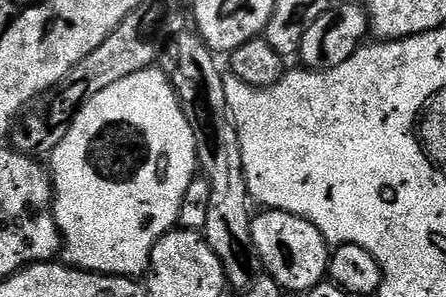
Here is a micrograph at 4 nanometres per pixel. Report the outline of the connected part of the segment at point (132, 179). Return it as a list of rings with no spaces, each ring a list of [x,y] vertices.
[[[154,66],[99,90],[77,111],[63,142],[53,149],[52,160],[53,217],[61,232],[64,263],[85,272],[144,277],[155,242],[177,224],[177,208],[183,206],[183,194],[199,172],[195,134],[185,121],[169,77]]]

